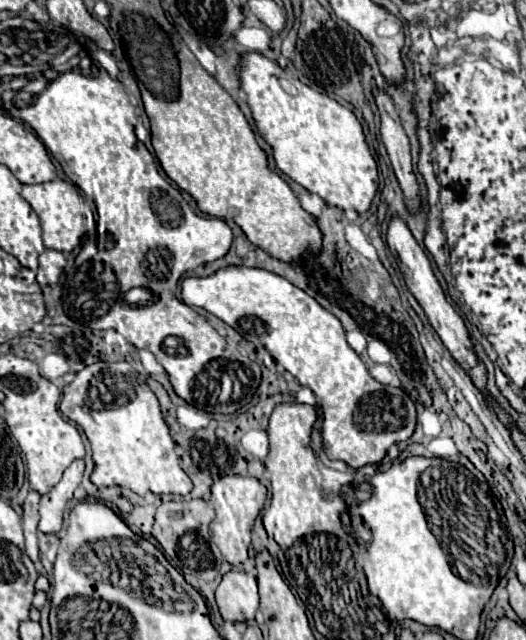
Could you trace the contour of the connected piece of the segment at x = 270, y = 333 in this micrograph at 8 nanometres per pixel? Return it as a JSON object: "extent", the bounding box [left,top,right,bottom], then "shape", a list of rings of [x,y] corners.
{"extent":[182,267,416,469],"shape":[[[226,267],[220,269],[212,277],[186,277],[182,281],[182,301],[186,305],[202,307],[224,323],[234,327],[244,339],[262,343],[266,351],[274,357],[278,365],[282,365],[288,373],[292,373],[300,385],[306,385],[314,391],[320,407],[322,407],[322,439],[324,439],[324,453],[328,459],[340,459],[350,467],[358,469],[368,463],[380,463],[390,449],[390,445],[408,441],[416,429],[416,409],[412,399],[402,389],[392,389],[378,383],[368,371],[362,359],[352,351],[346,343],[344,329],[340,321],[324,311],[310,295],[302,289],[294,287],[286,279],[264,271],[264,269],[248,269],[248,267]]]}

